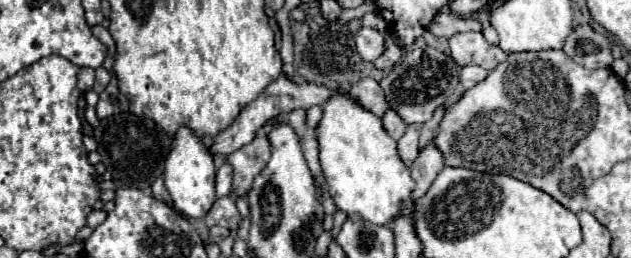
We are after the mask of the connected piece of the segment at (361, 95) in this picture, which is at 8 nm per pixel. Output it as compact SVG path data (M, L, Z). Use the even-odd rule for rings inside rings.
M361 79L359 83L355 83L351 87L349 95L355 97L365 109L375 113L377 117L385 115L385 111L389 109L385 93L381 91L381 87L379 87L379 83L375 79Z

